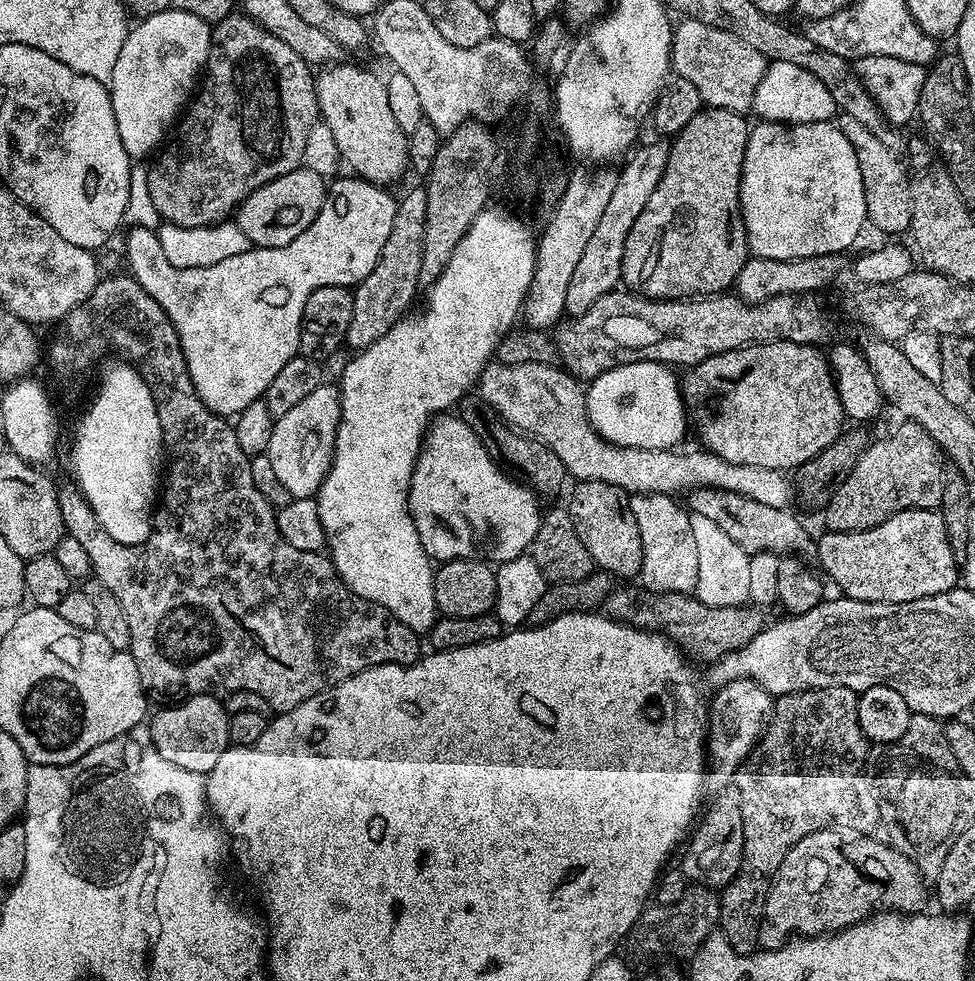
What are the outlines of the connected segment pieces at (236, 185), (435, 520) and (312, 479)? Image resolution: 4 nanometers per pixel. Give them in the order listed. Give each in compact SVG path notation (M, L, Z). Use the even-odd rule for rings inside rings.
M229 14L224 19L215 21L212 28L212 48L208 52L208 63L202 73L202 83L199 85L194 99L187 105L186 111L179 117L178 127L175 129L176 137L174 137L174 132L171 139L163 145L159 155L151 161L152 166L150 165L147 169L150 197L154 209L157 210L163 223L180 227L210 227L227 221L240 207L240 203L250 194L254 194L254 190L258 190L263 184L269 184L274 178L282 178L282 174L290 174L290 170L301 167L306 150L306 138L317 123L316 81L310 65L298 54L294 54L294 50L290 50L290 46L286 46L286 42L282 42L280 38L274 38L248 16Z
M441 414L435 417L435 419L433 419L428 425L428 431L424 437L420 456L416 459L416 465L414 466L412 485L408 491L408 509L412 515L414 526L418 530L418 538L422 542L422 546L426 550L426 554L433 561L482 560L499 566L506 562L510 562L514 558L525 555L525 553L531 549L534 538L540 529L540 521L542 519L542 511L540 512L539 506L536 505L538 496L537 493L532 491L531 487L517 482L507 471L502 470L501 465L497 464L496 461L488 455L488 451L484 449L484 442L478 439L475 430L472 429L472 425L467 419L461 418L459 415L457 415L458 417L452 415L456 414Z
M322 382L318 390L311 392L298 406L294 406L286 414L275 417L272 433L270 434L270 446L266 455L270 458L270 463L274 465L274 474L278 474L278 482L290 490L290 494L298 500L307 500L315 497L320 486L332 465L332 455L336 445L336 431L340 425L340 390L339 387L328 385Z

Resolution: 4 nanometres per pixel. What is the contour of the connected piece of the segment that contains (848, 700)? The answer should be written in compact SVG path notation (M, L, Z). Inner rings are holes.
M811 688L805 692L791 692L785 696L775 697L772 705L772 716L768 720L768 725L764 728L764 734L760 737L759 744L756 749L749 754L744 760L744 764L735 774L734 792L738 797L738 803L742 810L742 834L744 835L744 849L742 850L742 866L740 873L734 878L734 882L730 882L719 893L720 897L720 922L719 931L723 932L724 937L728 940L730 946L739 954L739 956L748 956L757 947L760 938L760 920L764 916L764 907L766 906L766 898L768 891L772 885L772 878L776 875L778 866L782 862L782 858L790 850L790 846L794 846L793 840L804 835L804 832L812 831L812 828L819 827L820 822L816 822L820 818L820 814L816 814L816 806L822 808L822 800L820 796L828 794L828 786L834 786L834 776L836 774L846 774L846 772L856 771L859 767L862 755L869 755L870 743L859 728L858 710L856 709L857 693L850 688Z

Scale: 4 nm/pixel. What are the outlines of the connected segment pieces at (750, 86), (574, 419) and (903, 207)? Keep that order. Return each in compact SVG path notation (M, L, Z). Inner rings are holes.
M687 18L681 19L679 22L681 24L675 25L672 34L671 67L674 69L675 75L694 82L701 101L707 107L725 108L741 114L747 113L751 109L752 99L758 90L758 82L762 82L769 61L765 60L762 54L758 54L758 50L746 46L746 42L734 38L734 34L730 34L726 30L718 30L713 24Z
M490 362L484 367L484 373L478 381L478 396L483 403L487 404L493 413L497 412L499 419L508 427L523 432L524 435L532 437L533 440L540 440L547 444L549 448L554 450L554 454L558 454L558 458L564 464L564 471L569 477L576 476L577 481L597 480L598 482L606 482L621 488L626 494L662 494L663 496L675 497L676 492L687 494L694 488L717 488L718 490L726 490L734 494L742 494L746 498L754 498L754 502L762 502L762 506L774 506L775 508L788 508L794 500L794 484L791 479L788 480L783 471L774 468L759 468L758 466L738 466L734 462L726 462L722 458L718 458L712 452L707 450L699 450L700 452L680 452L681 450L642 450L641 448L619 448L616 444L610 444L607 440L601 438L600 433L594 430L594 426L588 420L588 401L586 399L585 389L578 383L577 377L569 374L563 367L556 364L502 364L499 362Z
M841 115L838 126L842 134L846 134L846 142L854 146L854 154L858 158L858 170L862 170L862 190L866 194L867 223L872 224L880 232L904 232L912 227L912 185L908 180L908 172L900 165L900 160L893 149L887 148L862 122L855 118Z

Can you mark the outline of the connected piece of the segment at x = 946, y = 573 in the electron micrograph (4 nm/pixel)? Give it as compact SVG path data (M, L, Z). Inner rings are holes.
M915 508L894 514L873 528L861 532L823 533L816 545L816 556L824 567L823 575L833 580L850 600L865 600L875 604L901 604L927 596L937 596L949 592L958 584L958 561L946 534L946 522L939 511L931 508Z

